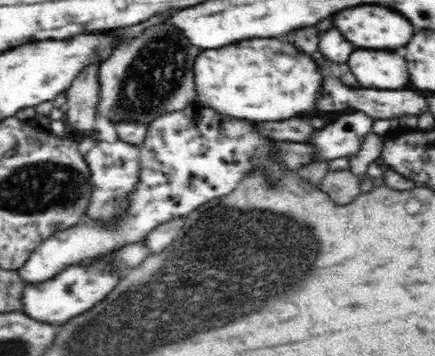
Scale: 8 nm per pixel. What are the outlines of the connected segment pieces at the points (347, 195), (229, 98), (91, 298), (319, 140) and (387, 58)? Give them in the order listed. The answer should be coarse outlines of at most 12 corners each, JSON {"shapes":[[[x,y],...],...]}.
{"shapes":[[[349,168],[329,170],[316,185],[338,204],[360,196]],[[282,38],[196,58],[197,106],[311,116],[326,73]],[[78,264],[24,287],[19,312],[62,325],[92,308],[117,276]],[[362,111],[338,114],[316,132],[324,160],[352,158],[373,132]],[[356,48],[348,58],[361,87],[398,90],[406,60],[388,48]]]}

